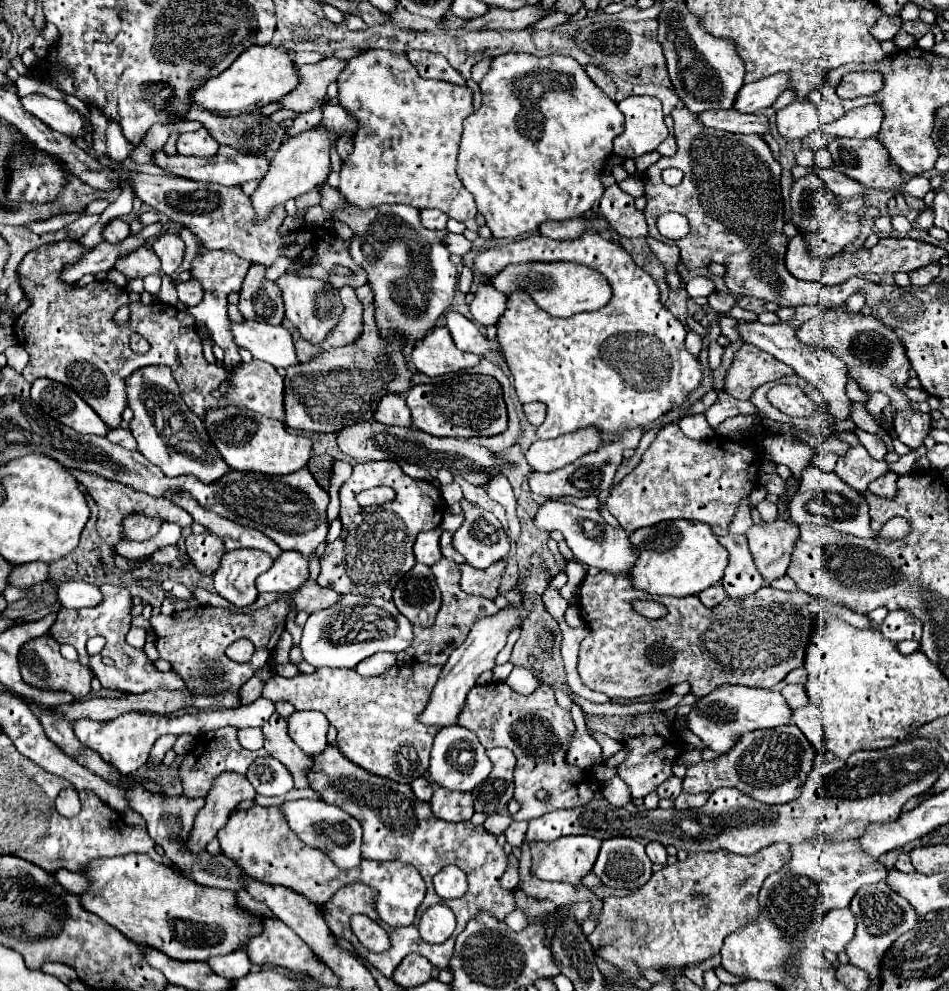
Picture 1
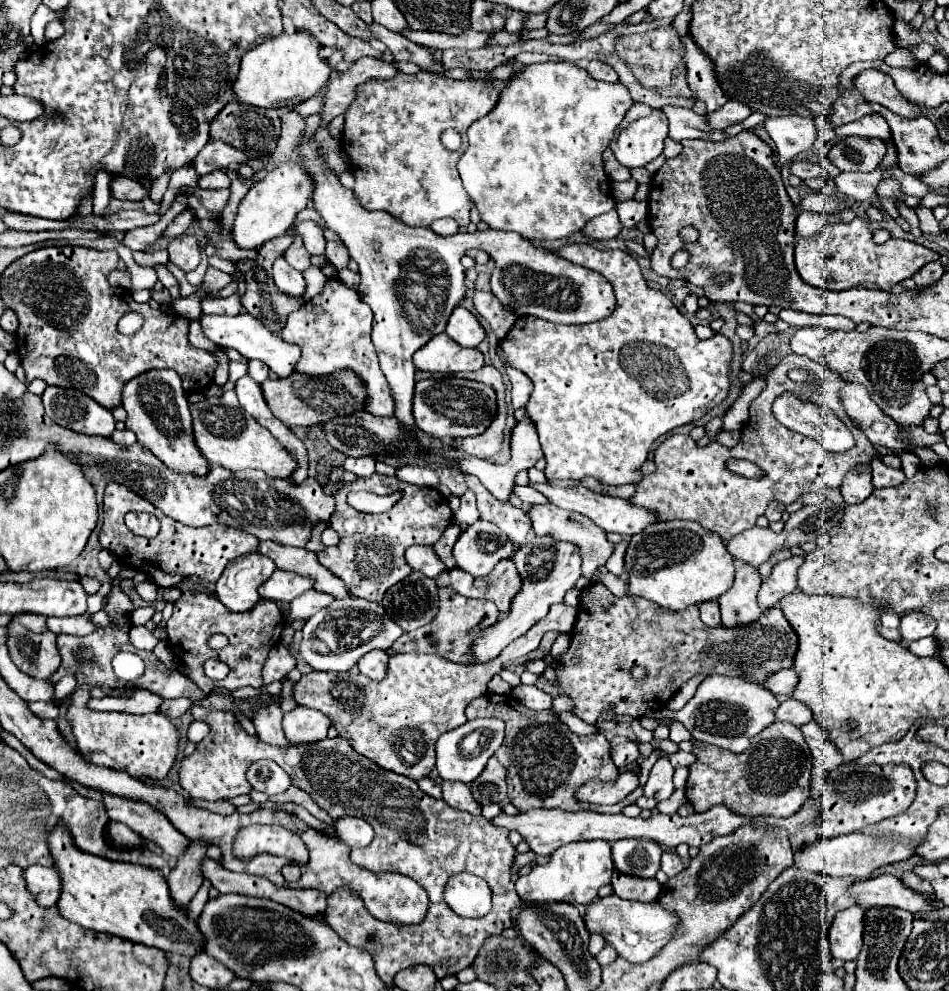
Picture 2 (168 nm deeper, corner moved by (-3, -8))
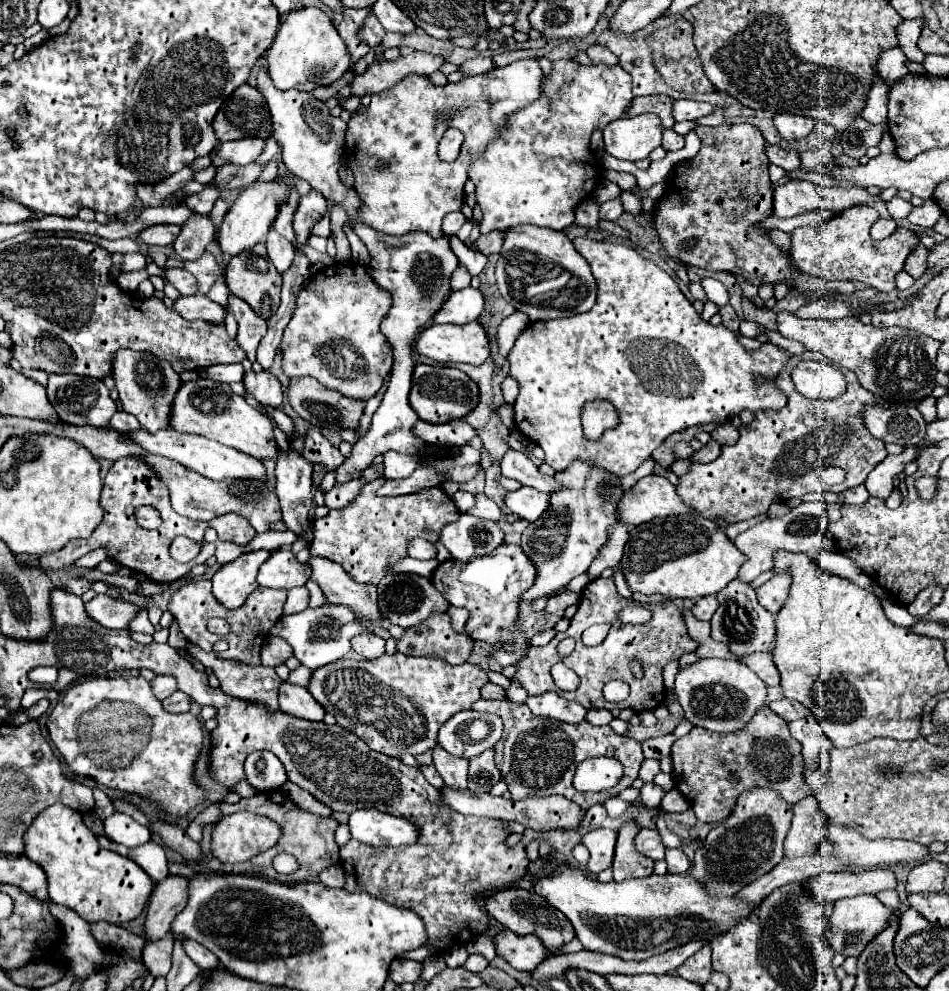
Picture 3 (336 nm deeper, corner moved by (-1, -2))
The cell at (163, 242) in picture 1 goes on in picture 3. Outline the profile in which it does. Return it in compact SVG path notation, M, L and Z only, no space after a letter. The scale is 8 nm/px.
M194 214L182 224L182 232L172 248L182 260L198 260L204 254L204 248L214 240L214 234L216 226L212 218L208 214Z

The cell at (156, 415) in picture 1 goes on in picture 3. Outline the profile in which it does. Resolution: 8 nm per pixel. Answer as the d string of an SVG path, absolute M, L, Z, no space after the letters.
M118 350L112 360L112 378L116 380L122 408L134 414L144 430L156 432L160 428L168 428L168 410L172 408L172 398L180 388L180 376L166 360L156 358L152 352Z

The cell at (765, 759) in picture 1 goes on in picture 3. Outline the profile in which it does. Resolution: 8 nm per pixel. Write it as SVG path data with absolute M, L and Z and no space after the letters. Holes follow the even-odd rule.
M762 706L738 732L718 734L694 726L672 744L670 756L676 790L688 798L700 822L720 822L728 818L740 790L748 786L772 786L790 804L812 794L802 778L804 758L800 744L788 734L788 724L766 706ZM732 774L738 774L738 778L732 778Z

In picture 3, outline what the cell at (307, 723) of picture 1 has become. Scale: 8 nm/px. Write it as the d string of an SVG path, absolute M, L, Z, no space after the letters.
M282 682L280 684L280 710L304 720L314 720L320 722L324 718L324 708L312 698L312 694L308 692L308 688L298 686L298 684L290 684L290 682Z

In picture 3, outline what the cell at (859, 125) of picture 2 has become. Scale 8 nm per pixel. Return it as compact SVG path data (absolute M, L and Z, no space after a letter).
M876 78L876 84L868 94L868 102L866 102L866 110L862 112L862 118L872 124L886 122L886 110L888 110L886 106L888 106L888 86L884 84L882 78Z

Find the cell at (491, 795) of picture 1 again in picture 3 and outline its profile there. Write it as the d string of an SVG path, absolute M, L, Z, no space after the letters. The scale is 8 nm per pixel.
M484 750L470 760L468 788L476 792L490 792L490 788L500 780L500 770L494 764L494 750Z

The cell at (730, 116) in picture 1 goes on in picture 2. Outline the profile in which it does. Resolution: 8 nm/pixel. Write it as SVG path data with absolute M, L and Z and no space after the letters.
M662 108L670 122L670 138L682 142L686 138L700 138L700 140L726 140L724 130L716 130L708 124L706 116L696 114L686 108Z

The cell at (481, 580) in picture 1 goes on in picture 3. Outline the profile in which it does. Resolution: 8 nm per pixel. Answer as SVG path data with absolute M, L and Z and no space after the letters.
M506 542L488 556L472 558L468 562L460 562L454 558L440 562L432 574L434 588L442 592L450 606L466 608L470 612L470 618L466 622L466 632L470 634L470 638L488 642L490 646L502 648L506 652L530 648L530 640L516 620L522 594L534 584L534 580L536 566L532 566L532 560L524 554L520 546Z

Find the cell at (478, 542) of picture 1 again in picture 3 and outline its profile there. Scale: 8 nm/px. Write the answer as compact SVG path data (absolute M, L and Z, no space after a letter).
M462 514L456 522L446 524L440 532L440 542L448 548L452 558L468 562L474 556L486 556L504 542L504 532L496 522Z

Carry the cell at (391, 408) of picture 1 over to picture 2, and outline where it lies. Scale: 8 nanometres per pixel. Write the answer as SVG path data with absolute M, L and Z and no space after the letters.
M330 278L324 286L324 292L304 304L300 310L288 316L284 330L280 332L282 340L294 342L302 348L302 356L296 364L296 370L310 376L326 376L334 370L352 368L364 380L370 400L366 402L366 412L372 416L394 416L396 400L392 396L382 370L378 368L378 358L374 344L370 340L372 330L372 312L370 306L362 302L360 294L346 288L340 280Z

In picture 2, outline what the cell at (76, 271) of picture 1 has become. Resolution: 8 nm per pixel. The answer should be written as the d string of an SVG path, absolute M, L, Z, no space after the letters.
M182 212L178 214L170 224L168 228L164 230L164 238L178 238L180 234L184 234L188 230L188 226L194 222L194 218L190 216L190 212Z

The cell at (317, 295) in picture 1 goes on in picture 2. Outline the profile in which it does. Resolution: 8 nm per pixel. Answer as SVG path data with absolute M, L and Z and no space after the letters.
M278 258L274 262L274 284L278 286L280 292L284 292L288 296L304 298L304 294L306 294L304 276L300 272L294 272L294 268L290 268L284 258Z

